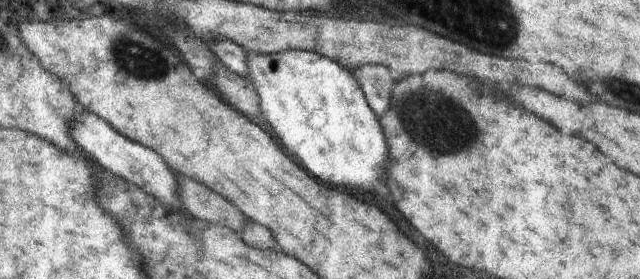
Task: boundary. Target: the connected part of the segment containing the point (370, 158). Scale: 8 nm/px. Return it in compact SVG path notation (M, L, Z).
M288 49L277 53L247 53L248 80L258 95L261 114L272 126L286 150L300 160L300 164L318 180L342 188L370 190L380 178L388 160L388 148L379 118L368 106L364 93L351 71L327 56Z

